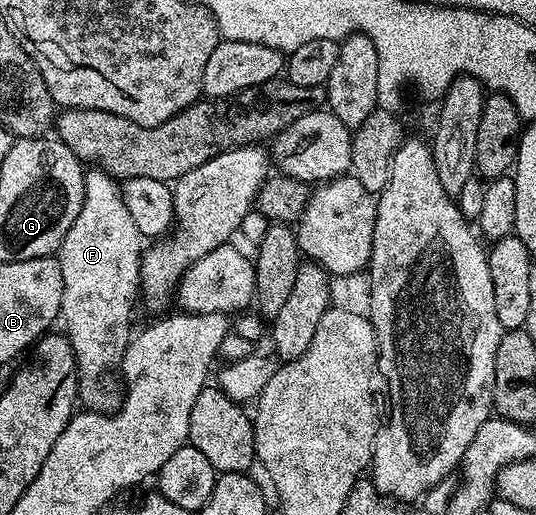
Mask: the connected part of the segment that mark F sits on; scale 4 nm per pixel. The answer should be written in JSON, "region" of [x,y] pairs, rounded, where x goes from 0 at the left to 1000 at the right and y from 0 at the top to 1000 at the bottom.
{"region":[[[168,326],[159,340],[155,402],[147,402],[147,417],[140,417],[140,433],[132,433],[132,449],[125,449],[112,483],[103,493],[118,526],[112,617],[114,627],[121,631],[118,643],[132,666],[142,697],[146,781],[160,800],[207,806],[218,802],[231,786],[224,765],[194,767],[183,732],[196,717],[224,711],[229,689],[235,687],[235,678],[246,662],[244,612],[252,588],[256,590],[263,557],[265,489],[263,450],[259,441],[252,441],[252,425],[244,425],[244,416],[229,394],[220,353],[190,328]]]}

